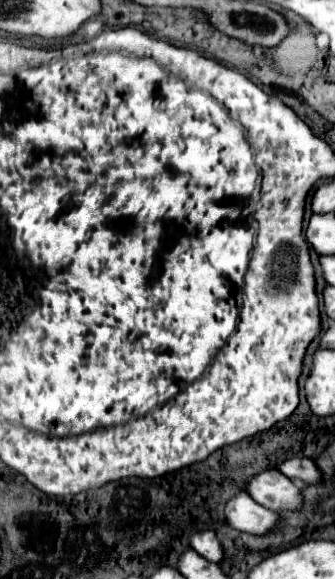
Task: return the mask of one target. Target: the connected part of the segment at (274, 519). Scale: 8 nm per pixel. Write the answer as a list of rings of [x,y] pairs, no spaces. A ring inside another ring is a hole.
[[[240,492],[226,504],[226,518],[234,530],[252,536],[266,536],[280,524],[280,516],[254,502],[248,492]]]

